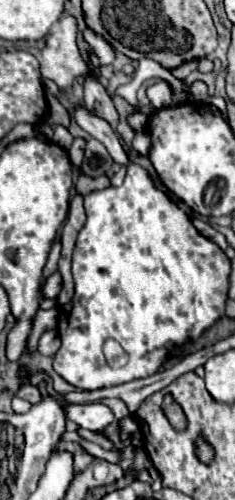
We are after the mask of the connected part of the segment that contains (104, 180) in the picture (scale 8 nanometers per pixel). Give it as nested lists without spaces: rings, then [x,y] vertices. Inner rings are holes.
[[[81,174],[79,176],[79,180],[77,180],[77,192],[79,194],[89,194],[89,192],[93,192],[93,190],[103,190],[103,188],[107,188],[109,186],[109,178],[107,176],[97,176],[97,178],[91,178],[91,176],[85,176],[85,174]]]

